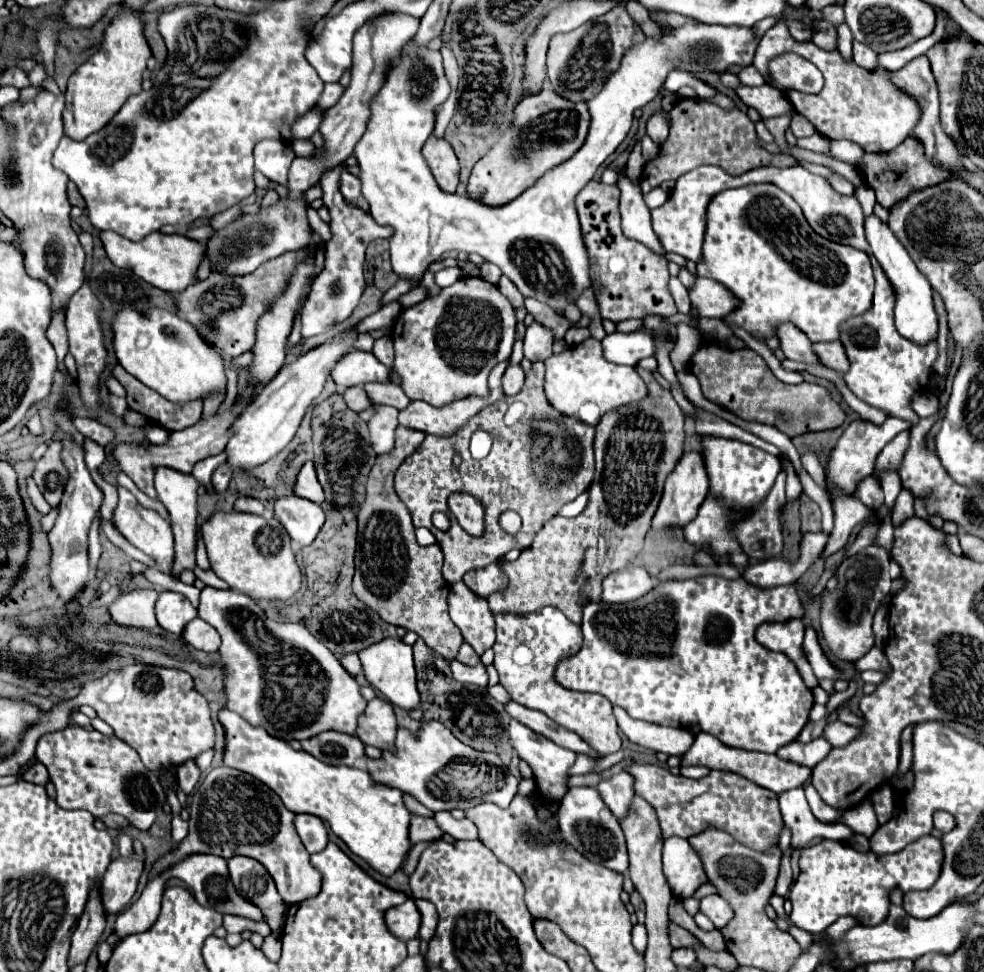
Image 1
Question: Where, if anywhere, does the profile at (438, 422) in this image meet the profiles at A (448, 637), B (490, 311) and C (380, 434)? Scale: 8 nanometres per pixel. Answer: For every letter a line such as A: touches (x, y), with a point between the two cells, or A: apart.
A: touches (412, 429)
B: touches (464, 396)
C: touches (398, 417)

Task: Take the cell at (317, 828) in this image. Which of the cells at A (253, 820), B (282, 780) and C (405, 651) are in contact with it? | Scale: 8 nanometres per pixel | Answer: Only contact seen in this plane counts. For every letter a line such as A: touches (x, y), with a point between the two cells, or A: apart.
A: touches (299, 836)
B: touches (315, 816)
C: apart

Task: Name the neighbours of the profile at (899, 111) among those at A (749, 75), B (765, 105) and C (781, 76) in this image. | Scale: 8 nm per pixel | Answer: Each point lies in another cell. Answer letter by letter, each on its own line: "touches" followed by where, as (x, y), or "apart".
A: touches (758, 71)
B: touches (790, 102)
C: touches (807, 60)

